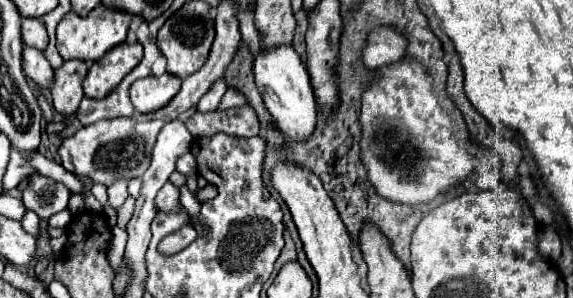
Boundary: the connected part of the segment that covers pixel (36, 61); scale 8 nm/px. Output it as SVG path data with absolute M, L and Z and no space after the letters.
M24 46L24 52L22 52L22 68L28 74L28 78L32 78L36 84L40 84L44 88L50 88L52 78L54 78L54 70L48 64L46 56L42 56L40 50L30 48L30 46Z

